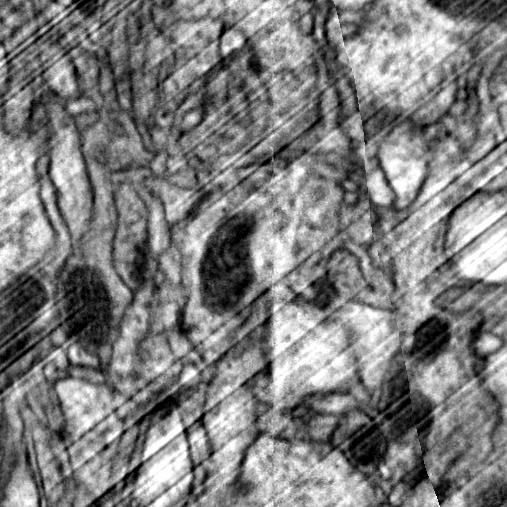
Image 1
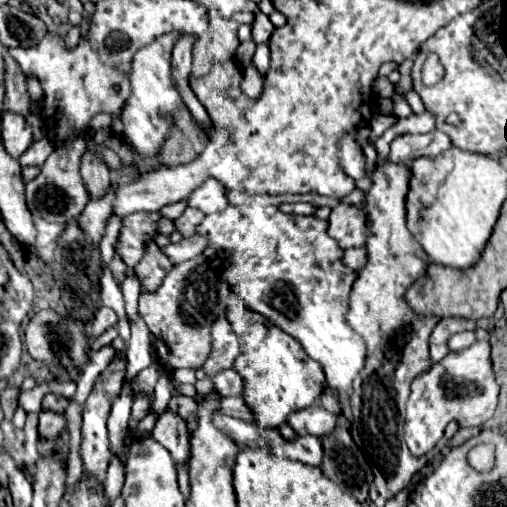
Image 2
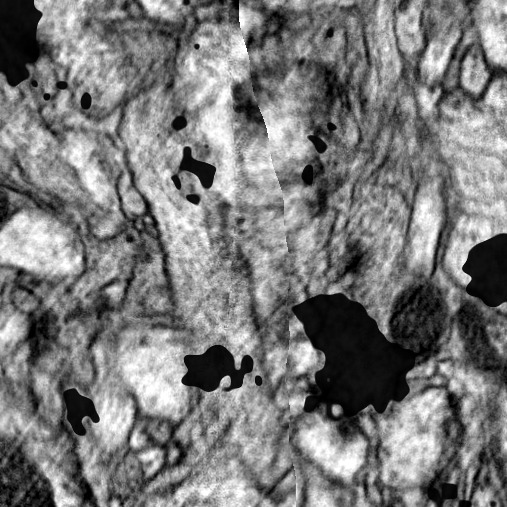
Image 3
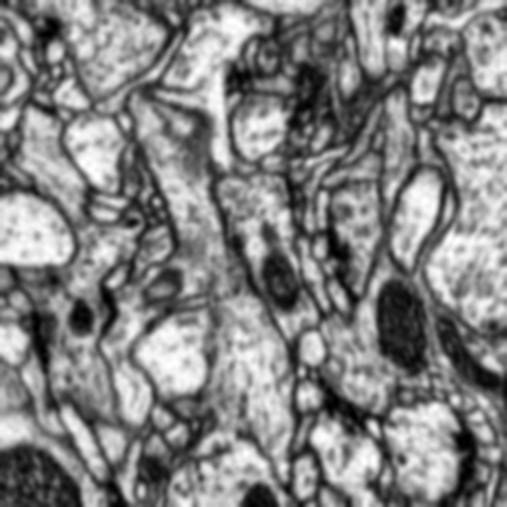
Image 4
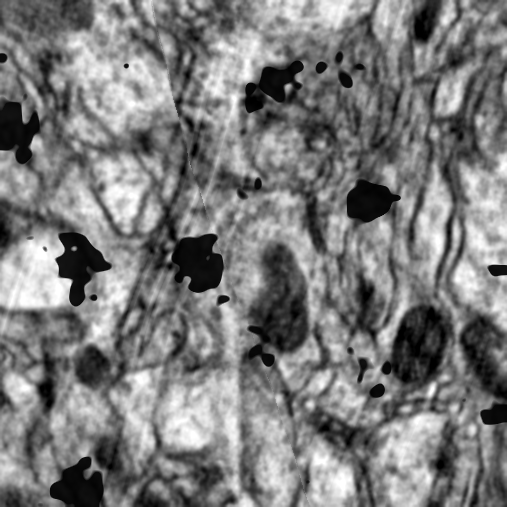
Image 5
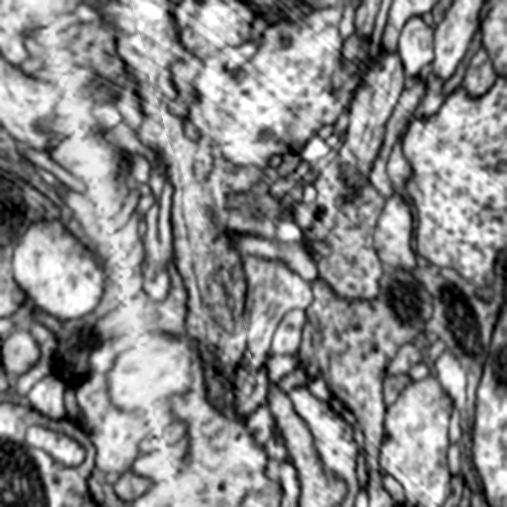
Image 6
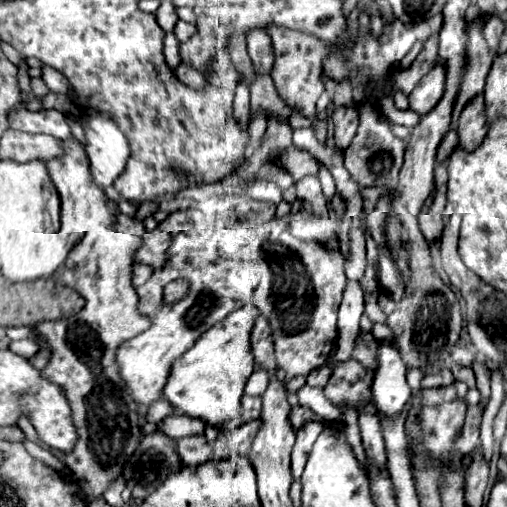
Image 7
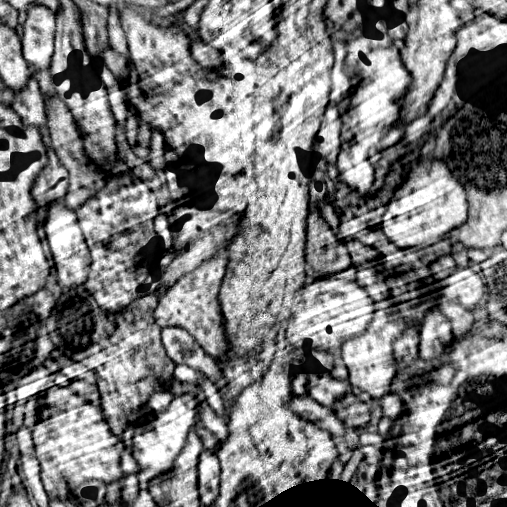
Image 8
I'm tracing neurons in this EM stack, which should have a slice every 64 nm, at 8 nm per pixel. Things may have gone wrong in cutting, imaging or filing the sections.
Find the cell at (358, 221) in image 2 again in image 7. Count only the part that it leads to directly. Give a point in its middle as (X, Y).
(154, 253)

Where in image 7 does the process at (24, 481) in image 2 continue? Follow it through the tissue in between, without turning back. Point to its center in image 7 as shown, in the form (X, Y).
(475, 484)

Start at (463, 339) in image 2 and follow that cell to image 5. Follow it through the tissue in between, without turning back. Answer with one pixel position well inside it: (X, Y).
(39, 373)

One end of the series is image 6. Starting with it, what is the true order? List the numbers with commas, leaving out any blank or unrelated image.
6, 8, 3, 4, 5, 1, 7, 2

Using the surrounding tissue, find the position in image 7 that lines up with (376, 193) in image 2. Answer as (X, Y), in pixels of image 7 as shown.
(90, 193)

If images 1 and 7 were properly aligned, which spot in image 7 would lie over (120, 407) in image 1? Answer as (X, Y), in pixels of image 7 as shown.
(391, 428)

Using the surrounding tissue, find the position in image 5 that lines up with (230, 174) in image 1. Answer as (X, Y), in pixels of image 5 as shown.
(283, 197)

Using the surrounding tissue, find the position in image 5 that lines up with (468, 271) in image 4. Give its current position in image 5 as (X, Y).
(492, 284)

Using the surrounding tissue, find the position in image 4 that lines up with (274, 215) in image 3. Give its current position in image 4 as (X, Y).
(254, 182)

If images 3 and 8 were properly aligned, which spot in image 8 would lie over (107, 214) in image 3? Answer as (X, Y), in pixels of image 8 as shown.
(353, 158)

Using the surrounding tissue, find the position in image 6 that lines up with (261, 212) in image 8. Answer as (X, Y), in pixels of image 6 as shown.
(210, 203)

